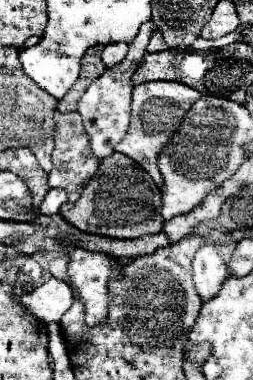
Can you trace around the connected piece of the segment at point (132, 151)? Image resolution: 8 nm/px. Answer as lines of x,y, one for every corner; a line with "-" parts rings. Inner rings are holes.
144,82
144,84
134,86
132,122
130,122
130,128
128,128
124,140
118,142
116,150
130,156
132,160
136,160
152,176
152,180
156,182
156,186
160,186
160,190
164,190
164,180
162,180
160,168
156,166
158,154
170,142
174,132
178,130
186,110
192,108
192,104
200,98
202,98
202,94
198,90
192,90
190,86
184,86
180,82

